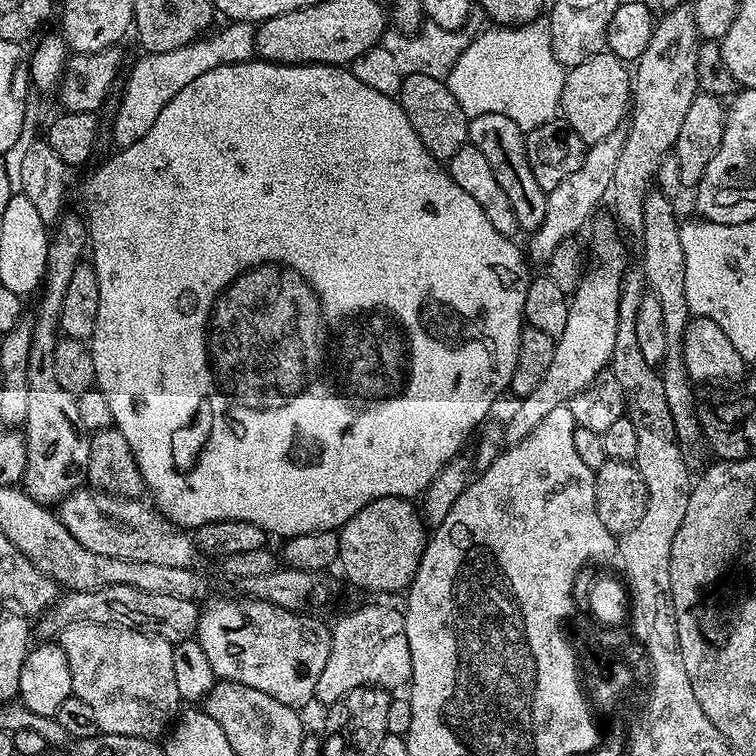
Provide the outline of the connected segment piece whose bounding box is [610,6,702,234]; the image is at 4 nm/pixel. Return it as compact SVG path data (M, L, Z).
M685 6L678 10L670 10L659 17L656 29L650 38L650 46L642 50L639 60L634 64L632 81L632 103L630 117L626 124L626 142L622 144L622 155L618 158L618 167L614 170L614 182L610 193L610 201L616 207L616 216L620 224L628 232L643 233L642 210L646 206L648 193L653 191L658 166L675 149L676 139L682 130L682 122L690 110L690 102L700 92L698 86L698 50L701 46L700 35L694 26L691 7Z

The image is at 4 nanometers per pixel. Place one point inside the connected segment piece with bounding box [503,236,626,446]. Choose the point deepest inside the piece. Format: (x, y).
(584, 350)

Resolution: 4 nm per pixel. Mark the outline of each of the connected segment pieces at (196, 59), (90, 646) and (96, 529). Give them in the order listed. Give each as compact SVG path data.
M233 20L225 25L221 32L205 34L185 48L141 55L141 60L133 66L132 73L128 76L124 97L112 120L112 136L116 139L117 149L138 142L138 138L142 138L146 130L157 127L164 115L164 108L174 98L174 94L182 90L182 86L194 82L194 78L201 74L206 74L206 70L214 70L223 64L241 64L256 56L257 25L247 20Z
M74 622L74 626L66 626L66 630L60 632L58 642L62 646L62 650L66 650L68 661L70 662L72 695L82 698L82 702L87 702L94 709L101 733L156 738L159 737L160 731L163 733L177 719L178 713L182 708L182 701L178 694L178 682L174 682L174 654L172 653L174 646L170 642L166 642L157 636L142 634L138 630L126 630L122 626L102 626L98 622Z
M83 486L59 503L58 515L73 538L94 554L119 560L154 562L154 566L193 567L198 557L193 537L165 520L155 507L147 508L144 502L140 498L127 500L121 496L97 492L91 486Z

